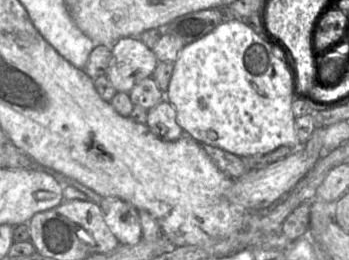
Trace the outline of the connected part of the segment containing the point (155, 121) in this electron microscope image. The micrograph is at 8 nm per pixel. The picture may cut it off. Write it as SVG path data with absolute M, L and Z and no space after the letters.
M167 100L148 110L146 125L155 136L164 141L175 141L184 135L176 121L176 111Z

